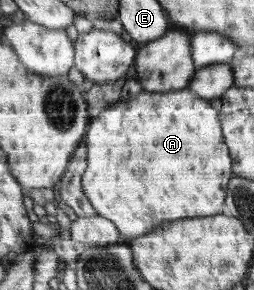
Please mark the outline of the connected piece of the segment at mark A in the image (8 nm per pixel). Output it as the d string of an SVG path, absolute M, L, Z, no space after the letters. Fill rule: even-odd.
M188 88L175 90L174 92L143 92L131 101L121 100L111 108L101 112L101 115L91 118L90 127L86 135L89 147L89 168L83 177L83 189L93 205L93 208L103 217L110 219L121 229L125 237L137 239L161 225L163 221L175 221L175 219L187 219L187 217L211 217L227 211L225 207L227 187L233 179L232 157L230 147L226 145L226 139L222 128L220 111L217 111L211 100L199 97Z

